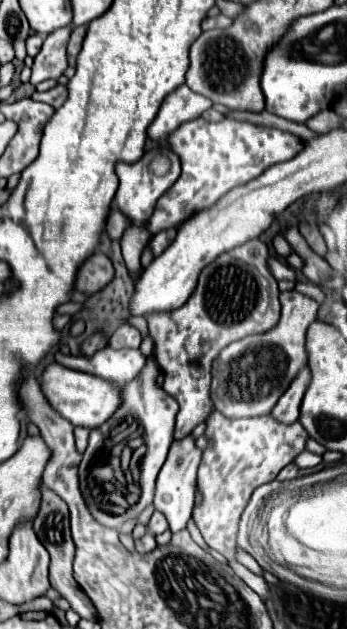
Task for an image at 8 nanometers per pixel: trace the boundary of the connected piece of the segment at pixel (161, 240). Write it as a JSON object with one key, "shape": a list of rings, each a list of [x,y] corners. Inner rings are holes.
{"shape":[[[166,230],[166,232],[158,232],[156,236],[154,236],[154,240],[152,240],[152,252],[154,252],[154,256],[160,256],[168,246],[170,246],[170,242],[174,240],[174,236],[176,236],[176,230]]]}

